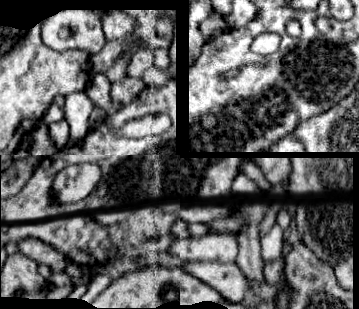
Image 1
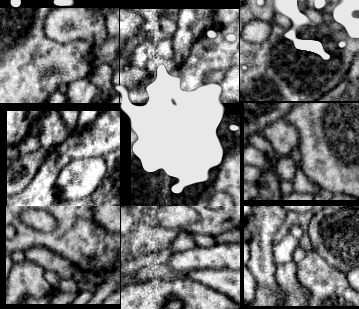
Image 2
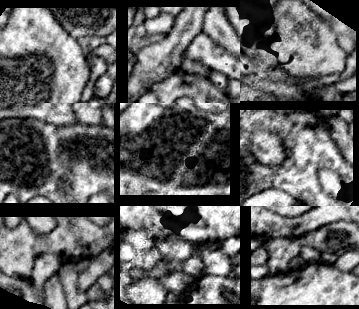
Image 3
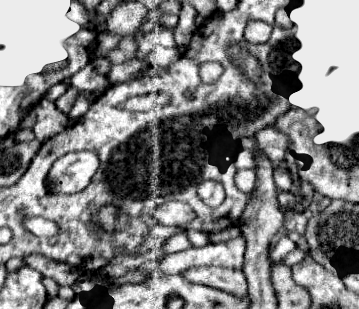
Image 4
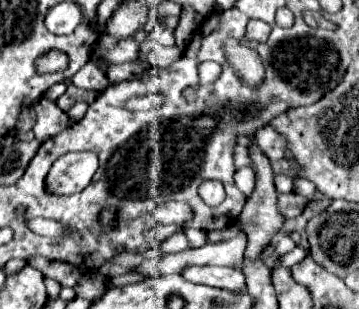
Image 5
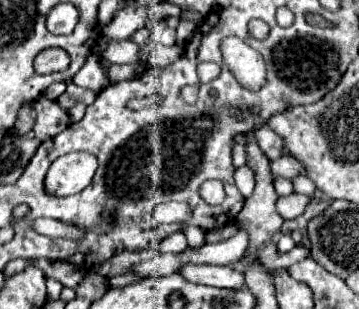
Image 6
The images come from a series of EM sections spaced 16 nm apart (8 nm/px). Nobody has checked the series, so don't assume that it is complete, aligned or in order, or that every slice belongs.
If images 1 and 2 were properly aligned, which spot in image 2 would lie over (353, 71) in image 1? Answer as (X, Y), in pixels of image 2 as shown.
(343, 63)

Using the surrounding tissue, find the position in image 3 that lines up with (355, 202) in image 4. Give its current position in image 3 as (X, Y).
(57, 23)

